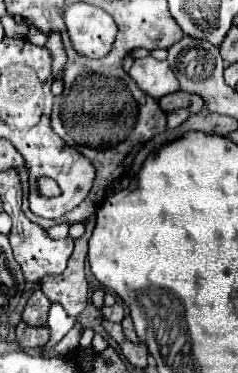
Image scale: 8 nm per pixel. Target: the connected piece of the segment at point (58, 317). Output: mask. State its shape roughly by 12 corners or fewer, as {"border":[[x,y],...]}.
{"border":[[61,306],[49,310],[49,342],[53,348],[73,327],[75,317]]}

